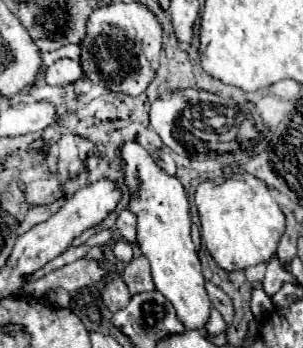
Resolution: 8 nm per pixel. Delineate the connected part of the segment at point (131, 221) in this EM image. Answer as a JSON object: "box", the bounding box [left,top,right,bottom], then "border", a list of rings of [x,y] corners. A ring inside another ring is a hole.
{"box":[115,210,137,242],"border":[[[129,210],[119,212],[119,216],[115,220],[115,228],[127,242],[135,242],[135,226],[137,226],[135,216]]]}

